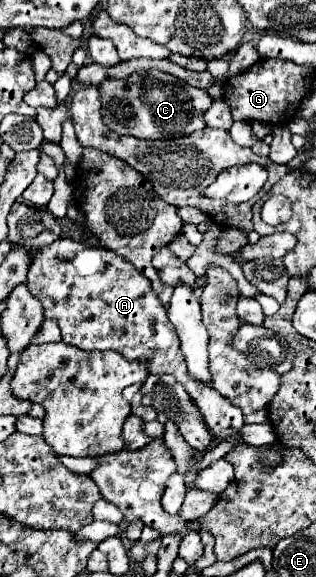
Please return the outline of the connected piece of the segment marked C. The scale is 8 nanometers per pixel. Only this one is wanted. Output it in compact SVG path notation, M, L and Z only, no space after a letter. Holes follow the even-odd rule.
M147 72L147 78L133 74L125 80L107 78L99 84L101 94L101 116L103 122L117 134L135 136L139 140L169 140L193 134L195 130L205 128L205 112L213 104L211 96L205 90L189 86L187 82L165 74L165 72ZM143 86L147 94L143 92Z

